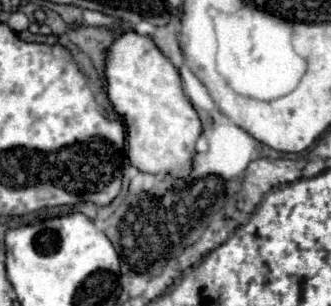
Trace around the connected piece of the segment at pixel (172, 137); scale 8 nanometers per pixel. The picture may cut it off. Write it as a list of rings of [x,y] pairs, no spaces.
[[[125,31],[113,39],[105,59],[107,95],[127,127],[127,158],[145,173],[167,173],[185,177],[191,171],[195,141],[201,135],[201,121],[181,89],[173,63],[159,51],[149,35]]]

